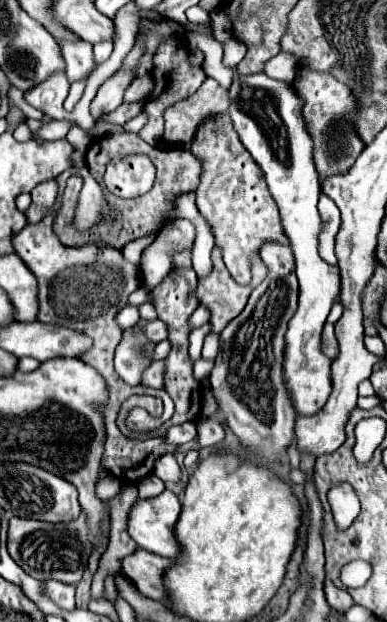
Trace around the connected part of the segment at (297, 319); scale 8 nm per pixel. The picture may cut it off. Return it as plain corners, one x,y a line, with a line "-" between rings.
257,73
257,75
241,75
241,79
235,81
229,91
231,91
229,115
235,123
241,143
267,177
269,191
279,207
281,225
295,257
299,279
299,307
291,317
285,335
283,377
297,415
307,417
317,413
331,395
329,389
331,359
321,351
321,331
341,287
339,267
327,265
319,257
317,247
323,223
317,211
321,187
313,163
313,141
305,131
305,119
301,115
303,101
291,85
275,81
265,73

